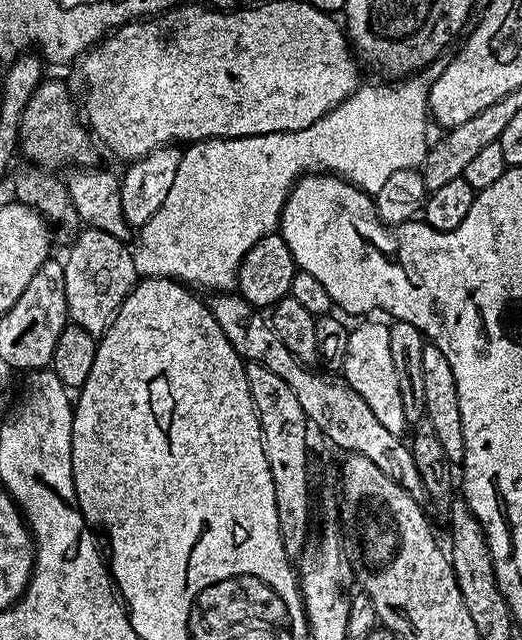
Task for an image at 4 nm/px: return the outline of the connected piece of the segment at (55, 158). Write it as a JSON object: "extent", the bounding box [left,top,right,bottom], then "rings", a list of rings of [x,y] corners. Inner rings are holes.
{"extent":[17,80,94,167],"rings":[[[42,80],[41,86],[33,92],[27,107],[23,111],[23,119],[19,123],[19,139],[17,140],[20,156],[25,156],[22,158],[26,162],[40,163],[46,167],[57,167],[55,165],[63,165],[62,167],[92,166],[94,164],[94,142],[91,140],[88,128],[86,128],[79,116],[78,106],[77,109],[73,106],[73,97],[69,94],[69,89],[63,82],[49,80]]]}

